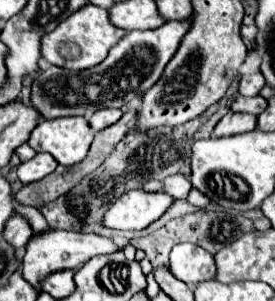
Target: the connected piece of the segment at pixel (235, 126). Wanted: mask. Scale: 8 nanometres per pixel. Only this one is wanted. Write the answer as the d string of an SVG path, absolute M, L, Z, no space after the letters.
M229 112L219 120L219 124L215 126L211 136L223 138L223 136L233 136L233 134L243 134L243 132L255 130L255 124L257 124L257 116L253 116L253 114Z

